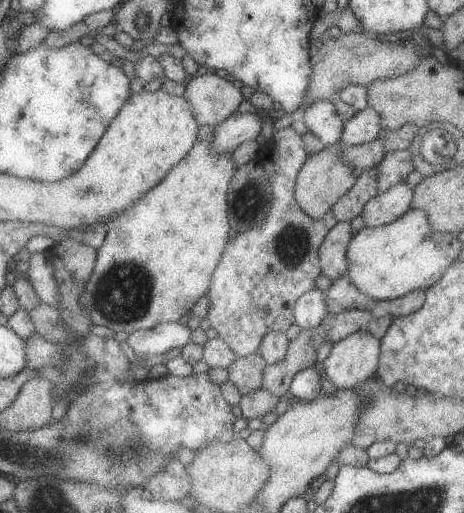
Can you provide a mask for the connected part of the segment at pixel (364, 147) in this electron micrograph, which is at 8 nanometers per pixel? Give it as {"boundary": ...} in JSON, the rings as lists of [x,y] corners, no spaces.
{"boundary":[[[382,138],[353,146],[342,144],[340,147],[342,161],[346,161],[353,169],[361,169],[362,171],[380,165],[385,155],[386,145],[384,145]]]}

